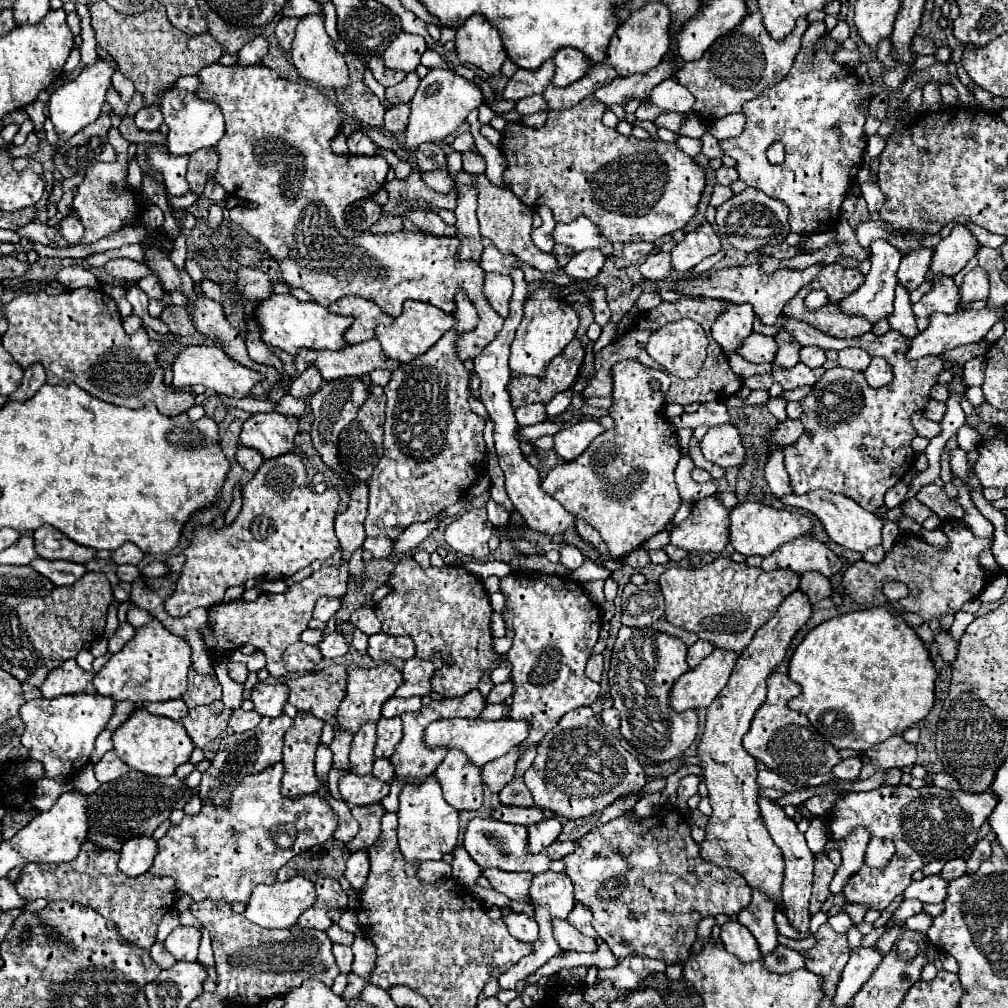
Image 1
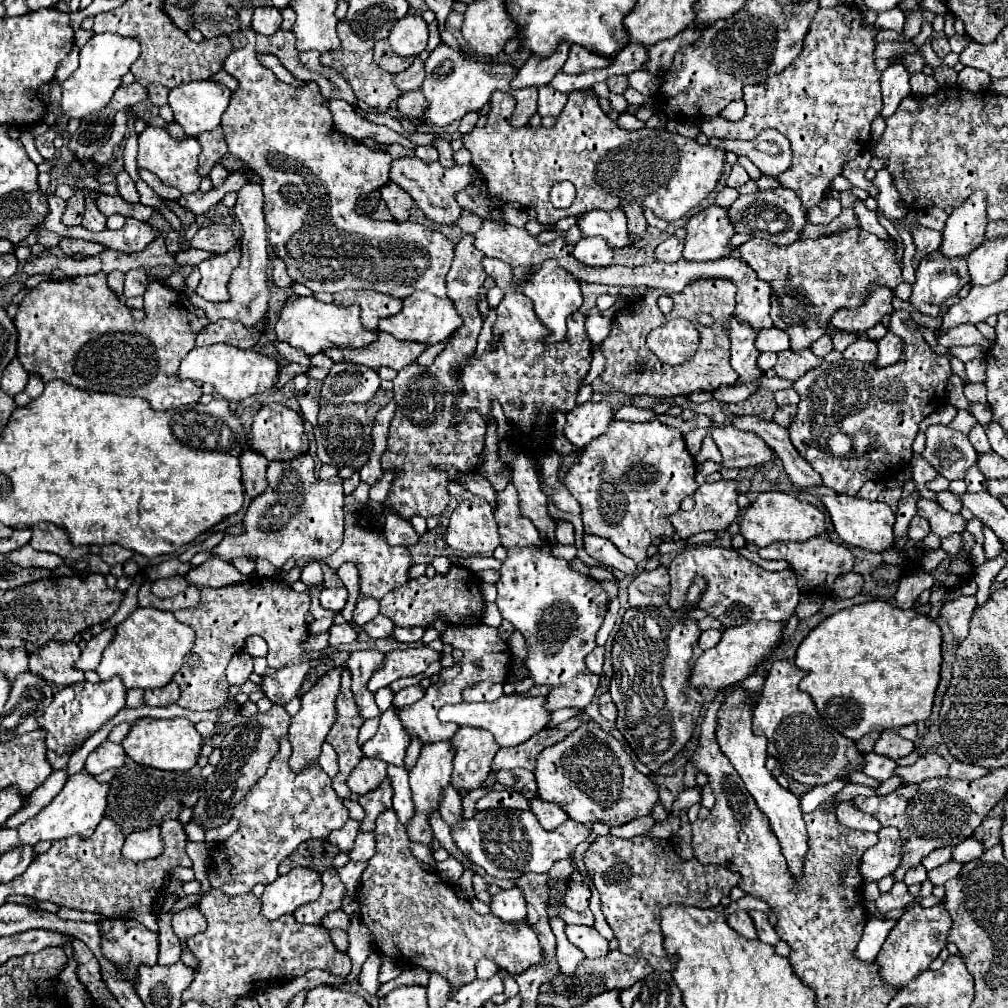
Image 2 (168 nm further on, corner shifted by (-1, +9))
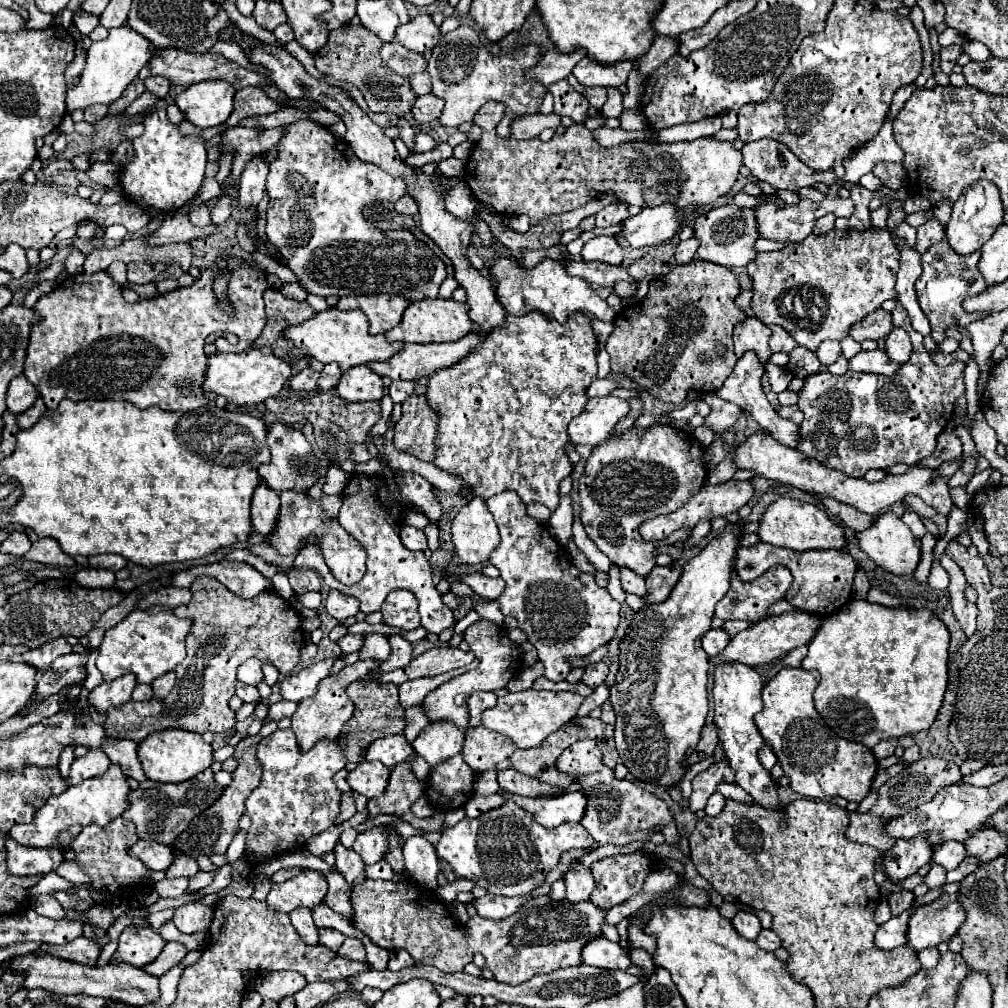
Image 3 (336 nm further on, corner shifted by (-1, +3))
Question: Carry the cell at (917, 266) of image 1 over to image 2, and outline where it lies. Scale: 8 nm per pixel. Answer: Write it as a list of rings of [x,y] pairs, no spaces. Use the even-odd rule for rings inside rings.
[[[917,226],[913,228],[913,240],[917,246],[917,260],[919,260],[941,246],[941,232],[925,228],[925,226]]]

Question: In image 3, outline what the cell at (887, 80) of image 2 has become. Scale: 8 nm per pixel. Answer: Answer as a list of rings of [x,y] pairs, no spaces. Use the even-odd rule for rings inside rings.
[[[885,118],[879,134],[871,142],[867,142],[863,148],[859,148],[859,152],[855,152],[855,156],[849,156],[843,162],[843,166],[847,170],[843,180],[859,182],[859,178],[863,174],[871,172],[871,168],[881,160],[885,160],[885,162],[901,162],[903,160],[903,150],[893,140],[893,126],[891,126],[889,118]]]

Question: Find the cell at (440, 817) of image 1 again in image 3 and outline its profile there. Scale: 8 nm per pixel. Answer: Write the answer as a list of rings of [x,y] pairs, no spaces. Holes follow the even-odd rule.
[[[447,722],[429,724],[413,742],[415,752],[421,758],[425,758],[431,770],[437,764],[449,760],[451,756],[457,756],[461,752],[461,746],[463,746],[463,732],[459,732],[459,728]]]

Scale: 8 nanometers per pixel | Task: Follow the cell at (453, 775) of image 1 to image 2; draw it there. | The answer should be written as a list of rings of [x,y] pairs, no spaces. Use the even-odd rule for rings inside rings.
[[[469,726],[457,730],[451,738],[451,746],[455,750],[451,784],[457,790],[479,788],[489,776],[491,762],[501,746],[491,738],[491,734],[487,734],[487,730]]]

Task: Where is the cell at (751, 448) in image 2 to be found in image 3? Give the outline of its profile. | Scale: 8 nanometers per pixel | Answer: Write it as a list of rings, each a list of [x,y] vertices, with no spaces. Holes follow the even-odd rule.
[[[755,432],[749,438],[745,438],[745,442],[741,442],[735,448],[735,456],[733,456],[733,464],[737,466],[737,470],[751,470],[759,476],[783,482],[783,484],[791,484],[797,486],[809,494],[825,494],[825,496],[835,496],[845,504],[855,506],[857,510],[865,512],[865,514],[877,514],[881,510],[885,510],[887,506],[895,504],[897,500],[903,500],[905,494],[917,494],[925,500],[925,504],[929,504],[931,508],[935,508],[939,514],[949,516],[951,508],[953,508],[953,500],[949,496],[949,488],[947,488],[947,480],[939,478],[935,474],[935,470],[927,470],[927,468],[917,468],[913,466],[909,472],[899,474],[899,476],[889,476],[883,482],[867,482],[863,478],[851,478],[839,470],[831,470],[823,464],[819,464],[817,460],[811,460],[807,456],[803,456],[803,452],[783,446],[779,444],[769,432]]]

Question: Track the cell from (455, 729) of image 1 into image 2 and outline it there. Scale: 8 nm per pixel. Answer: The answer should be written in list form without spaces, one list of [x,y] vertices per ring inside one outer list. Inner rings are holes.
[[[503,694],[495,702],[479,702],[479,704],[455,704],[455,706],[443,706],[439,710],[439,720],[441,722],[455,722],[459,726],[477,726],[489,730],[495,740],[501,746],[517,746],[525,740],[529,740],[533,734],[543,730],[549,722],[551,712],[545,708],[545,696],[525,696],[525,694]]]

